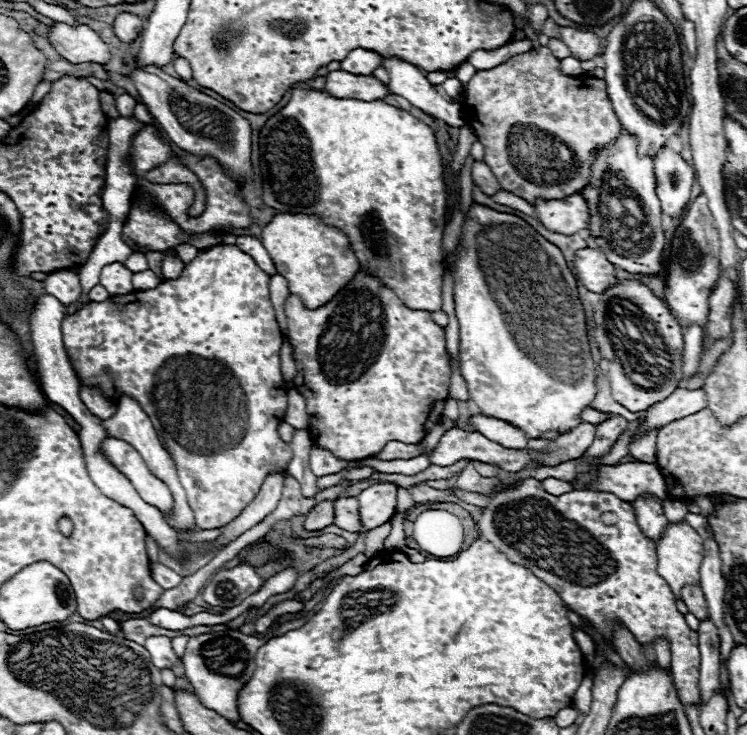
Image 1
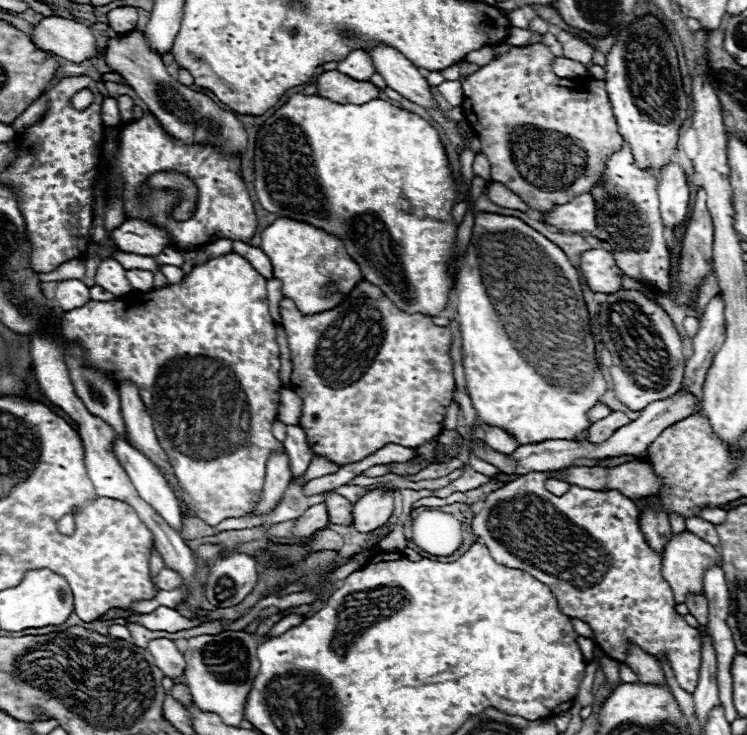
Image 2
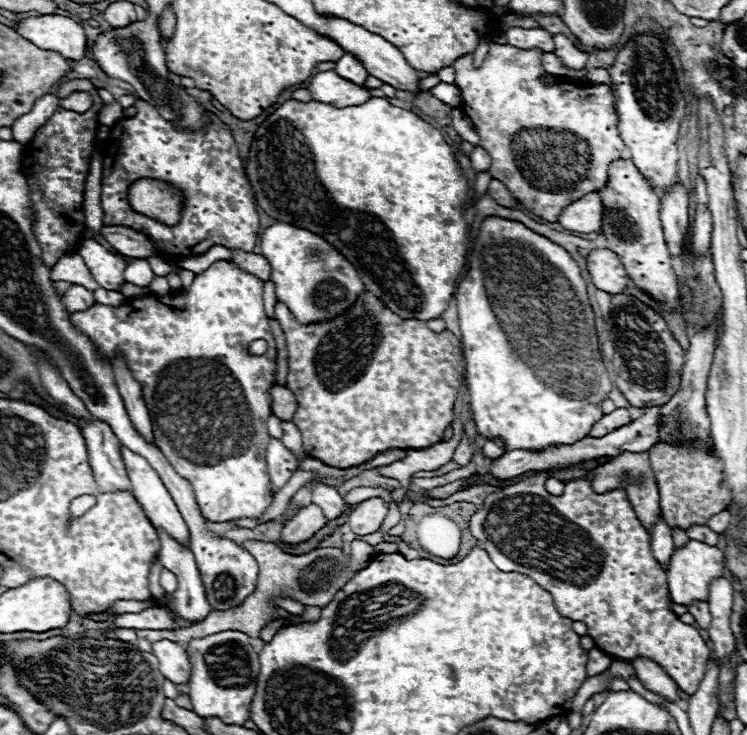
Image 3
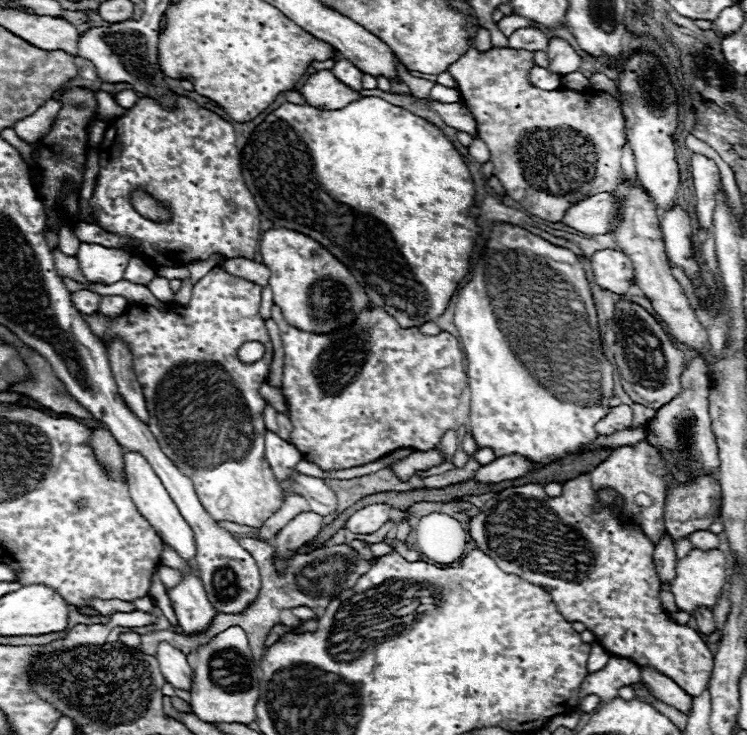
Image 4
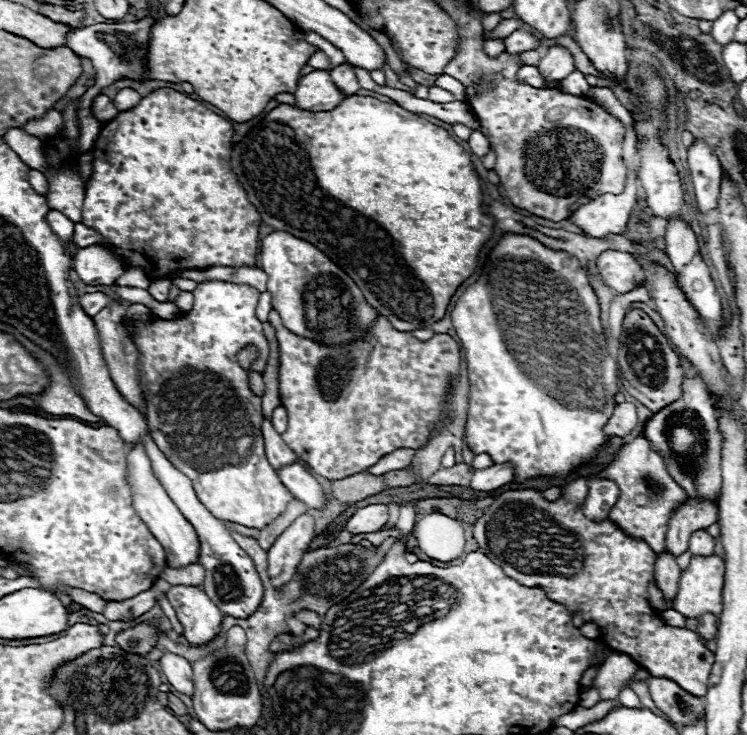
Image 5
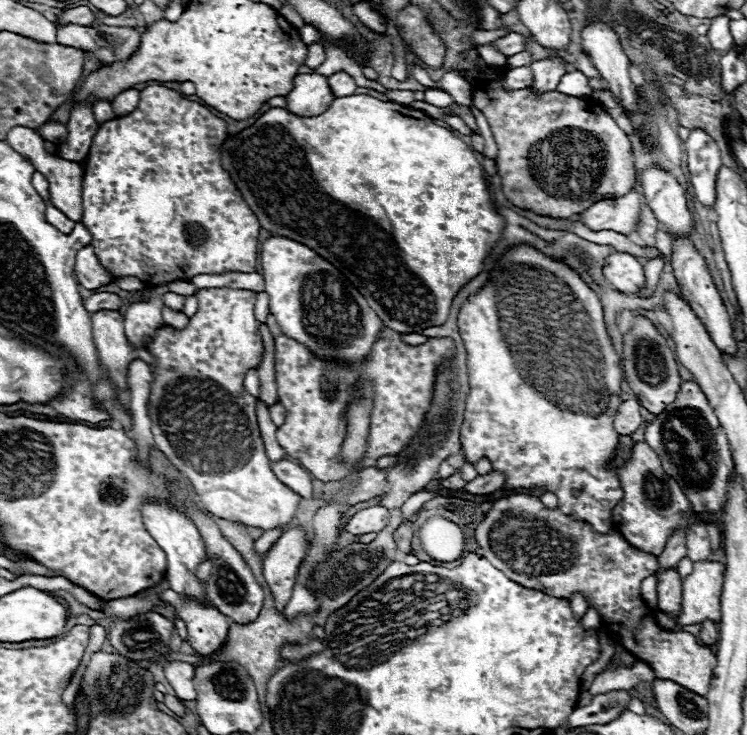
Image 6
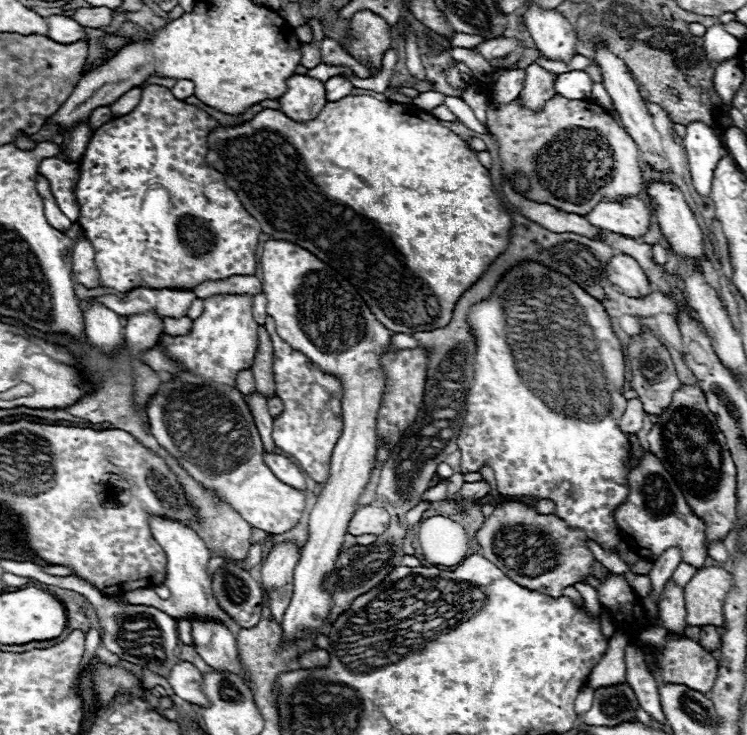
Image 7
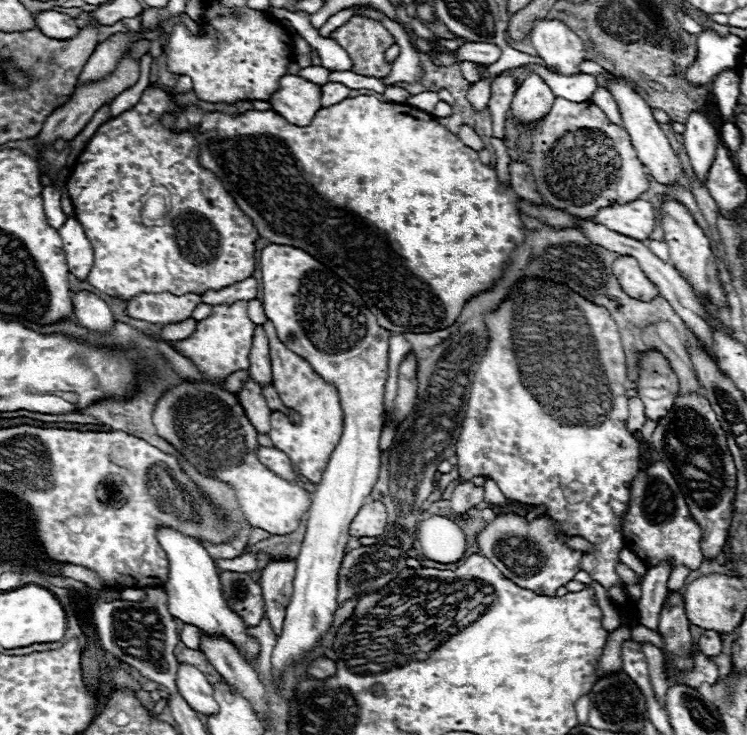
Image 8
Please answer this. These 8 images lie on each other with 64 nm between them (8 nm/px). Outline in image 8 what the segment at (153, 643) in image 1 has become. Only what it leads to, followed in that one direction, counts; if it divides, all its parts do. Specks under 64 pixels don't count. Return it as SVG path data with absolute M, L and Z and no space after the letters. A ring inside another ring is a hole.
M180 664L176 684L192 710L204 716L218 712L218 704L214 700L214 688L200 670L196 670L190 664Z

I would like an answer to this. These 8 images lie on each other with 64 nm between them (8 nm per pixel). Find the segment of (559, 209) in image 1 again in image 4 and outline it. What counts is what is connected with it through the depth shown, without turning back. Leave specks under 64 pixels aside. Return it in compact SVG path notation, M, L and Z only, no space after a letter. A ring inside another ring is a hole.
M594 194L578 204L574 204L566 216L564 216L564 224L570 228L576 228L588 236L600 236L600 234L608 234L612 232L612 220L620 218L620 208L618 208L618 200L608 194Z

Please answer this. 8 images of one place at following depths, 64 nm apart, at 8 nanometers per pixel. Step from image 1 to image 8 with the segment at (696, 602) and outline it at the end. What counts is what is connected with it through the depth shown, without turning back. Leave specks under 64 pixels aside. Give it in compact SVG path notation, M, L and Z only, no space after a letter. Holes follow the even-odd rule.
M704 630L700 640L698 640L698 646L700 646L702 654L712 658L712 656L718 656L722 652L722 638L714 630Z

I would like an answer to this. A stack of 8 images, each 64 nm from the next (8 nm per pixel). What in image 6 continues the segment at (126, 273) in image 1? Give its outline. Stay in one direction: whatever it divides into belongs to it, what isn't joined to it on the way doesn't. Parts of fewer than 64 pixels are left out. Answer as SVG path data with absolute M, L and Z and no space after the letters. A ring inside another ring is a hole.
M90 244L78 250L76 264L74 264L74 276L88 290L94 290L94 288L110 284L110 276L100 266L98 256L96 256L96 252L94 252L94 248Z

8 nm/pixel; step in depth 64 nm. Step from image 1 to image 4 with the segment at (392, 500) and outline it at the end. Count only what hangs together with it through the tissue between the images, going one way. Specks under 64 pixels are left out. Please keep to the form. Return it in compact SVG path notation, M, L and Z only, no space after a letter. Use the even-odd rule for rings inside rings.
M370 504L370 506L354 512L348 518L346 528L354 534L372 534L382 524L388 522L388 512L390 512L390 506L386 506L386 504Z

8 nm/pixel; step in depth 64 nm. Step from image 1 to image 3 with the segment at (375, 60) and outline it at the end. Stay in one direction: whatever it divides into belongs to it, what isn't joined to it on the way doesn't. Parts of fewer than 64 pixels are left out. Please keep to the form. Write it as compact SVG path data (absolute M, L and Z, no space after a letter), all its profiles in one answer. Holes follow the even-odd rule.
M344 54L338 62L336 62L336 68L334 72L342 78L346 78L348 82L354 82L356 86L362 86L364 80L368 78L368 72L364 70L364 66L350 54Z

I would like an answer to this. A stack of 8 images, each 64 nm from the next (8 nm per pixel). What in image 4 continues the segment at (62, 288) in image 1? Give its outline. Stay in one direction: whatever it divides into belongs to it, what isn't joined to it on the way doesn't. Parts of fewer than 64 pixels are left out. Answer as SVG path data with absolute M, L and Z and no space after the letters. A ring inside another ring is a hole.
M80 290L80 292L74 292L72 294L72 302L74 306L82 312L82 314L94 314L98 312L100 308L100 294L96 292L90 292L90 290Z

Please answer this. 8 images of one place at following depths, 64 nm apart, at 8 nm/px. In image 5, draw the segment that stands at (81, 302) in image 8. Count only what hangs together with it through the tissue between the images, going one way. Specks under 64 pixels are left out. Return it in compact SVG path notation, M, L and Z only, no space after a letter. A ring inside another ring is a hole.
M112 302L112 306L100 310L96 316L92 316L92 320L94 320L96 332L98 332L98 338L100 338L100 348L102 348L104 362L106 362L106 366L108 366L108 372L110 372L110 376L112 376L118 392L120 392L132 406L140 406L142 412L144 412L146 406L144 406L142 392L140 392L140 386L138 386L138 380L136 380L138 348L136 348L134 342L128 338L128 332L126 332L126 326L124 326L126 308L128 308L126 302Z

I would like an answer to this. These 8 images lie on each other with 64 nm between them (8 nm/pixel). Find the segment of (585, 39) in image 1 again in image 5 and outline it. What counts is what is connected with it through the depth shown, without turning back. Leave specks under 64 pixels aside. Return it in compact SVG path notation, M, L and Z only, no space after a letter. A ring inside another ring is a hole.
M556 44L542 56L538 70L540 70L540 76L548 84L554 84L554 82L560 82L562 78L566 78L570 72L574 72L574 60L566 48Z

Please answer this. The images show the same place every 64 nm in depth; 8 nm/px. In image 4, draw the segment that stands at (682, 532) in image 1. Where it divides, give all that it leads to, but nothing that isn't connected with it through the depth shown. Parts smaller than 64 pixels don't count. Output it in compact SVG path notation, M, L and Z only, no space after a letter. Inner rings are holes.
M692 550L684 560L678 560L676 578L670 584L670 592L674 594L674 602L676 602L678 610L692 614L694 610L698 610L702 606L712 610L722 594L724 584L726 584L726 558L724 558L724 554L720 550L710 550L710 552Z

